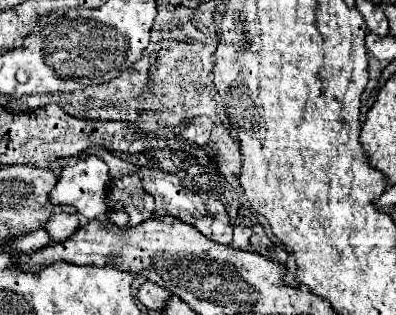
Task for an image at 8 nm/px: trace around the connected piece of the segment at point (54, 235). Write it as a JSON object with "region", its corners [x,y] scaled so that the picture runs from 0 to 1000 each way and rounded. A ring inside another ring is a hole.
{"region":[[[131,676],[111,714],[111,727],[121,733],[121,746],[136,771],[172,759],[182,740],[192,740],[192,721],[202,721],[202,689],[177,683],[177,676],[146,676],[146,683]]]}

